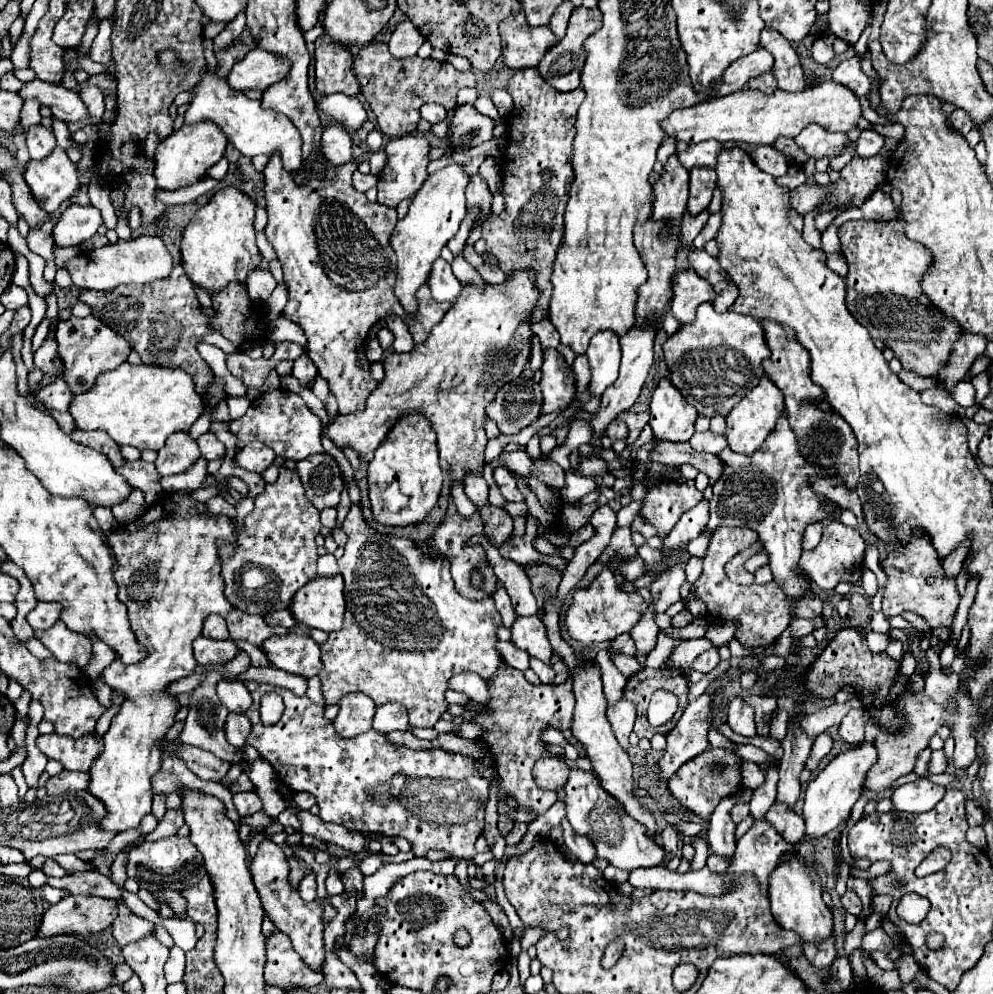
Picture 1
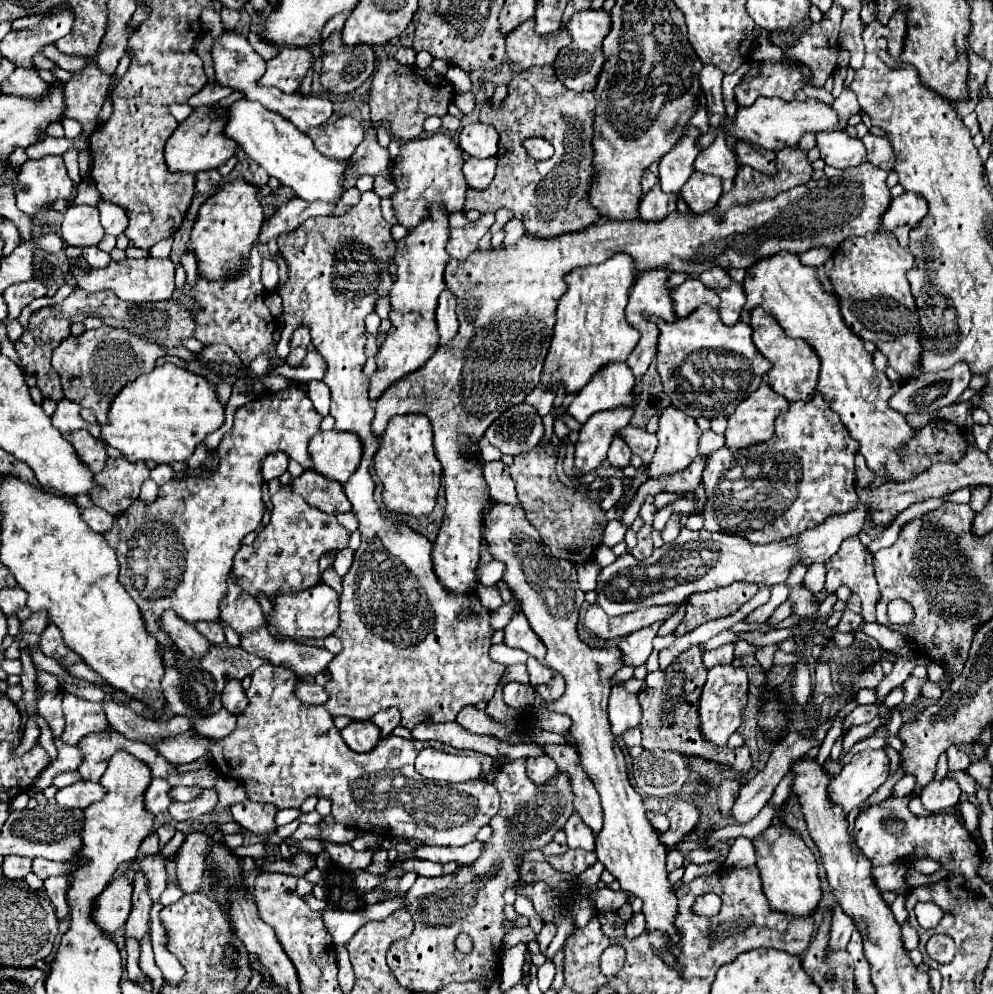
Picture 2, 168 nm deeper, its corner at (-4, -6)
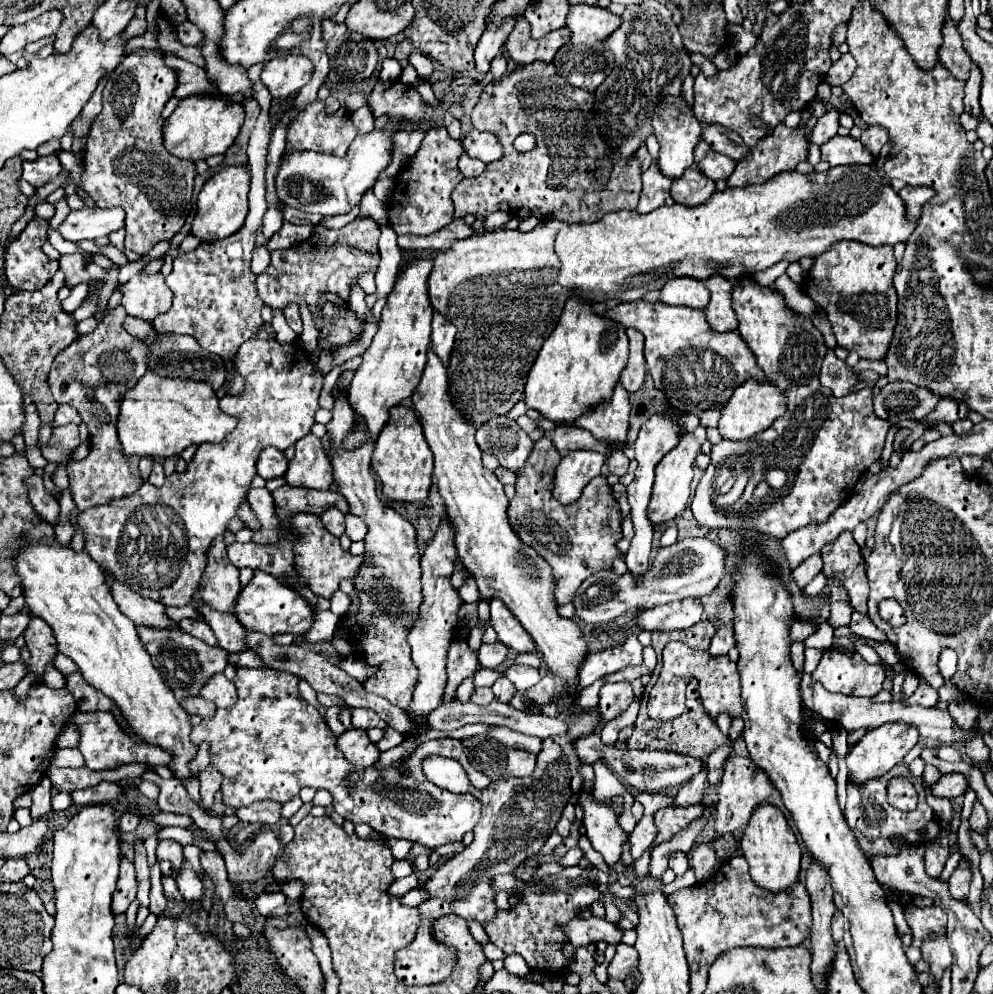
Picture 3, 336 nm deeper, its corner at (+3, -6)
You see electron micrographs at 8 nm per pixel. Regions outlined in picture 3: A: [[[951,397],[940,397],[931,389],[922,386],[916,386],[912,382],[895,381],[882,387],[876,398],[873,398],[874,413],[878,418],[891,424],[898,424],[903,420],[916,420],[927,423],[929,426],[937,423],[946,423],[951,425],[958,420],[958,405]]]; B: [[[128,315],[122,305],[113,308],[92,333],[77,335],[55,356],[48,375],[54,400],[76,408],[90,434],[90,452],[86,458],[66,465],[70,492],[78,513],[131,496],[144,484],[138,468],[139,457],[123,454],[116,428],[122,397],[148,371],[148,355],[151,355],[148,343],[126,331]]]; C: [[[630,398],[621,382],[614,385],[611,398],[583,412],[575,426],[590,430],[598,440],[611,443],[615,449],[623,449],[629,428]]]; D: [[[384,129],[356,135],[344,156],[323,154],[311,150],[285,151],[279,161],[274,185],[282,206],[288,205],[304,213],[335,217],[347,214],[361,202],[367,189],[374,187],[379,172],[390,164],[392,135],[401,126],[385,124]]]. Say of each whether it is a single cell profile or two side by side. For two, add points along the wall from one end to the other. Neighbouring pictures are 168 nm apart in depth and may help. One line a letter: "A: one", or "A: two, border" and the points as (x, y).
A: two, border (941, 397), (931, 410), (922, 421)
B: one
C: one
D: one

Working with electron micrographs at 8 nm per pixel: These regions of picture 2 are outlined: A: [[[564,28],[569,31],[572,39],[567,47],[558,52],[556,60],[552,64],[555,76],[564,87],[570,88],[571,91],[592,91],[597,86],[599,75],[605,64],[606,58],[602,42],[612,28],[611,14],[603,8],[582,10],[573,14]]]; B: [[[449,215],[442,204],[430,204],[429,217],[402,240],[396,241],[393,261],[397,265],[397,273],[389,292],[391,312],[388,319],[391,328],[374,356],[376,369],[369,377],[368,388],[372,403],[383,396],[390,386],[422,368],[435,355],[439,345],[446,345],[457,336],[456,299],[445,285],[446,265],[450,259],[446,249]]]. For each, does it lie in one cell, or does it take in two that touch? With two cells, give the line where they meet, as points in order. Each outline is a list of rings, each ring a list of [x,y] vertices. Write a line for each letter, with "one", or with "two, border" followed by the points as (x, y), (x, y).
A: one
B: two, border (445, 287), (438, 296), (435, 311), (435, 322), (440, 344)

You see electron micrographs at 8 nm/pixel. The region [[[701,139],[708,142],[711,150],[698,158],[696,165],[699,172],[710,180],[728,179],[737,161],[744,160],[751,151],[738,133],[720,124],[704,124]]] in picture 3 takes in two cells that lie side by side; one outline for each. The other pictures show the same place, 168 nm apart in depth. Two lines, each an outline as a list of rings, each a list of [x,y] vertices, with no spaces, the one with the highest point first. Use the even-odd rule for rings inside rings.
[[[704,124],[701,139],[708,142],[711,150],[737,161],[744,160],[751,151],[738,133],[720,124]]]
[[[708,150],[705,156],[696,160],[699,172],[710,180],[728,179],[737,166],[737,160],[723,156],[714,150]]]

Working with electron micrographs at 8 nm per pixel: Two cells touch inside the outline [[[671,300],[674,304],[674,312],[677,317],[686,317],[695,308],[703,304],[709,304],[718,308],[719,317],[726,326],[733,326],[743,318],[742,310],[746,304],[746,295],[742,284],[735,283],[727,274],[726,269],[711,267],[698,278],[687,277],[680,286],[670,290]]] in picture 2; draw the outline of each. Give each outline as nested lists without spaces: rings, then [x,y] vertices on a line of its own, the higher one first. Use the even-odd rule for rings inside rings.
[[[711,267],[699,276],[707,288],[719,295],[719,317],[726,326],[733,326],[743,318],[742,310],[746,304],[746,295],[742,284],[735,283],[726,269]]]
[[[687,277],[680,286],[670,290],[670,295],[677,317],[686,317],[703,304],[718,308],[720,303],[717,292],[707,288],[699,277]]]

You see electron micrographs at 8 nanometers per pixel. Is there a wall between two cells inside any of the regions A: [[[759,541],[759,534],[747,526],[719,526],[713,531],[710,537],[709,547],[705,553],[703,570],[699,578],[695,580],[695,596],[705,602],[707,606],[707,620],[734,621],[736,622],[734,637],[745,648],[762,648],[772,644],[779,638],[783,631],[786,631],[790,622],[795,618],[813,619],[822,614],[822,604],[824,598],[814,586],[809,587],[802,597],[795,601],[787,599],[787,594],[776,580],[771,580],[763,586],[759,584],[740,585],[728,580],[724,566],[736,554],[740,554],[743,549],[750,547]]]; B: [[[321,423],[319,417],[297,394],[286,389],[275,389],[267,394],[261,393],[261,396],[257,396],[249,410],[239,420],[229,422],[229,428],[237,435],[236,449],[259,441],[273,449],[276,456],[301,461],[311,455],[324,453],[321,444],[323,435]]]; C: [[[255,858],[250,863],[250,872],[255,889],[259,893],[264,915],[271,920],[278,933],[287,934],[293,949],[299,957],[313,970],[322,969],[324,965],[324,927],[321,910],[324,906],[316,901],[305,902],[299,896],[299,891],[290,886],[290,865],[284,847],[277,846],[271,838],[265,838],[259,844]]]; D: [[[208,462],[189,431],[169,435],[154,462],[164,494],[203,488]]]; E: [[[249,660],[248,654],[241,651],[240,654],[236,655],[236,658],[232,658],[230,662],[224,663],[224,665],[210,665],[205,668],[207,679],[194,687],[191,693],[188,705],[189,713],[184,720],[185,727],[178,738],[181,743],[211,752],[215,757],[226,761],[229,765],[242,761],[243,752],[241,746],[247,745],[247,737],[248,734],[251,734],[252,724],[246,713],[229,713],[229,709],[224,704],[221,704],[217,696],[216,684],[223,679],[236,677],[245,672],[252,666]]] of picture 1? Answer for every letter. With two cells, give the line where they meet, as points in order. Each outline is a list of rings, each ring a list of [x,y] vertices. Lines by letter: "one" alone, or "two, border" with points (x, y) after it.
A: one
B: one
C: one
D: two, border (201, 455), (182, 473), (160, 477)
E: two, border (229, 713), (224, 722), (225, 737), (232, 744), (240, 746)

